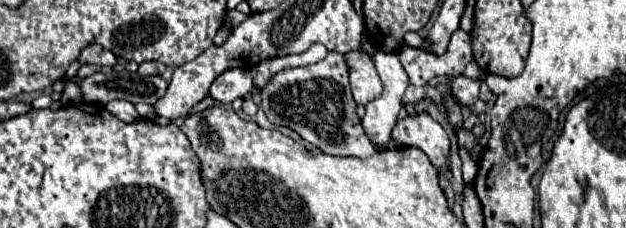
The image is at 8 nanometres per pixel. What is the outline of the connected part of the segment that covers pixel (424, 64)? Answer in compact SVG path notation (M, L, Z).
M459 28L451 34L449 46L443 56L421 48L403 46L399 58L413 86L425 86L429 78L435 76L461 76L465 66L473 60L471 36Z

